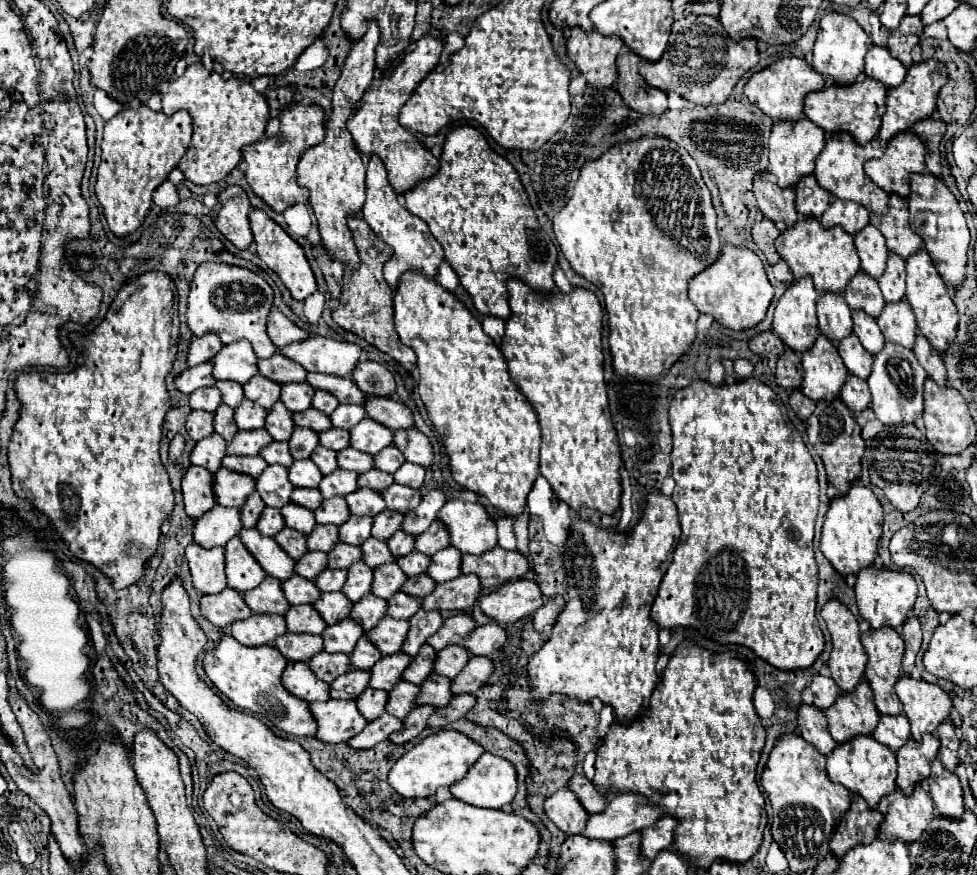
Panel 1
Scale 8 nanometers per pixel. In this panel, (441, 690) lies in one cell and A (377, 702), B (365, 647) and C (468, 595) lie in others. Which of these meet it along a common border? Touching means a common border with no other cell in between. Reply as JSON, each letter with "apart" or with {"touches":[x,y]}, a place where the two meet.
{"A":"apart","B":"apart","C":"apart"}

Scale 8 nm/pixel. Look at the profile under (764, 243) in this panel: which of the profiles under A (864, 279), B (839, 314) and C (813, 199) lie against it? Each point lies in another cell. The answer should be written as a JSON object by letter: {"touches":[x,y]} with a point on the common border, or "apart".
{"A":"apart","B":"apart","C":"apart"}

